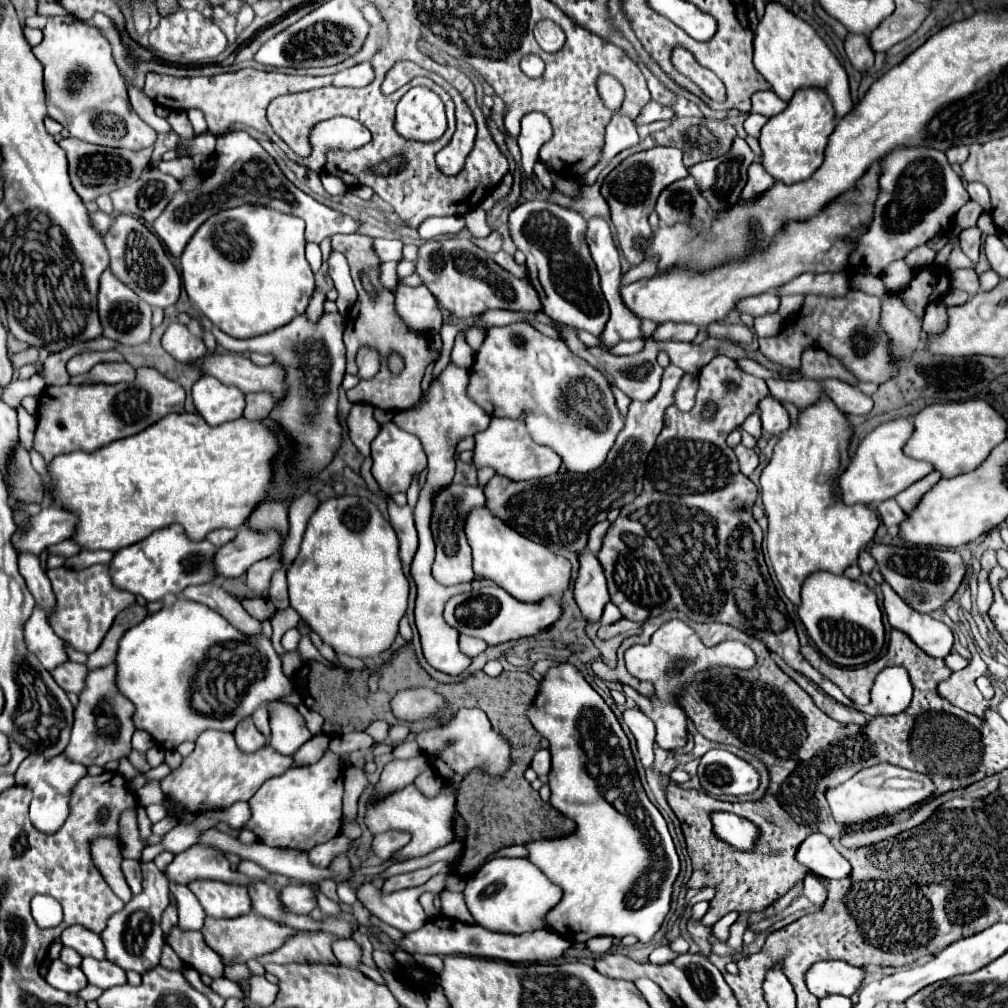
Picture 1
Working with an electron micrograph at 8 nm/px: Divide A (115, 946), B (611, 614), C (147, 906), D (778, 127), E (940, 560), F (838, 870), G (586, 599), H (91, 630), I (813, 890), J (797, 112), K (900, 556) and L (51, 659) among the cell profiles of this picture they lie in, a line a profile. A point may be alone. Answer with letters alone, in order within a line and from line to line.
A C
B
D J
E K
F
G
H
I
L

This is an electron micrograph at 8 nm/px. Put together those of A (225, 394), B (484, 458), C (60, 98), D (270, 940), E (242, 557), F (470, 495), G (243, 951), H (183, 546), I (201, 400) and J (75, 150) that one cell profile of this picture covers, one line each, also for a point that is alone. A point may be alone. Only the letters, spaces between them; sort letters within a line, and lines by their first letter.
A I
B
C
D G
E
F
H
J

